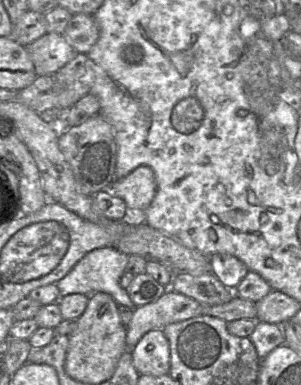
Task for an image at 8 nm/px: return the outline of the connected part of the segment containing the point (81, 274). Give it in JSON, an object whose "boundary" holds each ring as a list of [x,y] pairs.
{"boundary":[[[102,247],[88,252],[77,264],[59,281],[54,283],[59,289],[61,297],[72,294],[91,296],[97,292],[105,292],[112,296],[118,305],[134,309],[127,291],[120,286],[120,278],[125,272],[128,255],[114,247]]]}

